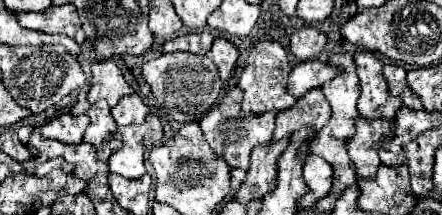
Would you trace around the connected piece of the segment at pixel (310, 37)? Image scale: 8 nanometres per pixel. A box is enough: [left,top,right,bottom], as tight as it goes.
[290,26,326,60]

